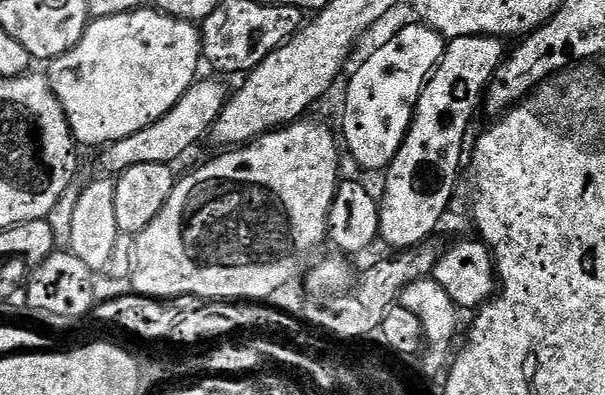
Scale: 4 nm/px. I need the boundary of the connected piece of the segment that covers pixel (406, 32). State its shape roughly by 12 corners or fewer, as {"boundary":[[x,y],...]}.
{"boundary":[[401,28],[357,69],[341,128],[353,160],[388,169],[446,37]]}

